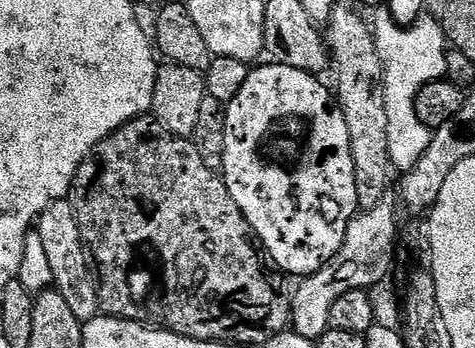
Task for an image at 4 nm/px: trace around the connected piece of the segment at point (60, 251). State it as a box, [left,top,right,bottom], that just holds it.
[35,198,99,321]

